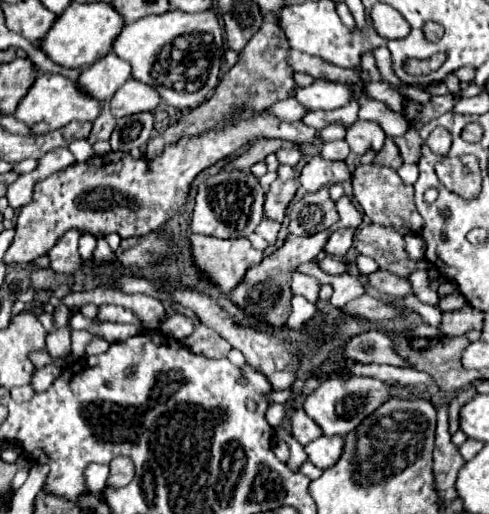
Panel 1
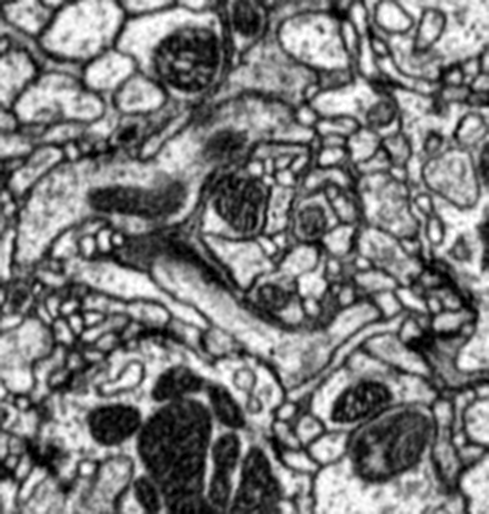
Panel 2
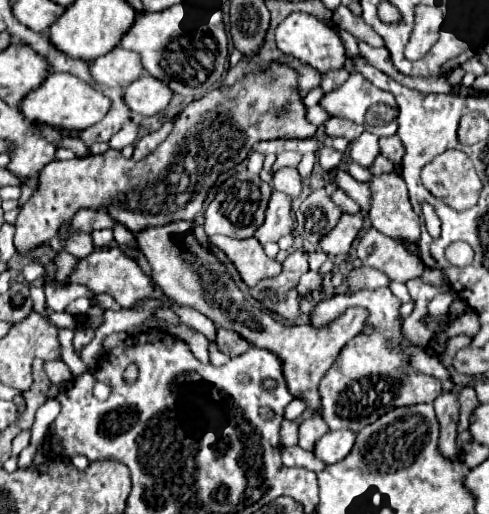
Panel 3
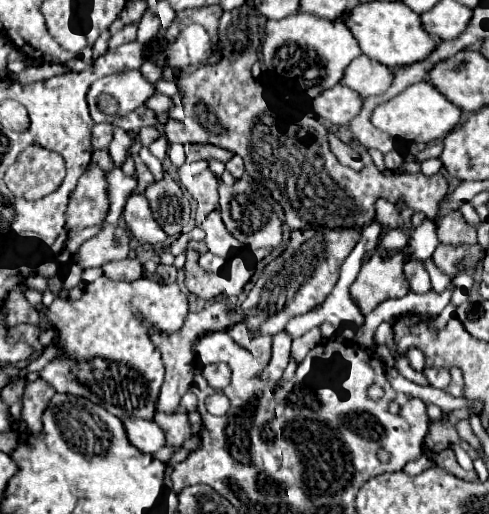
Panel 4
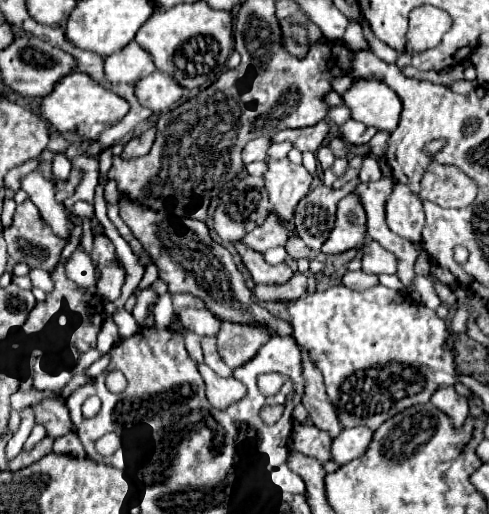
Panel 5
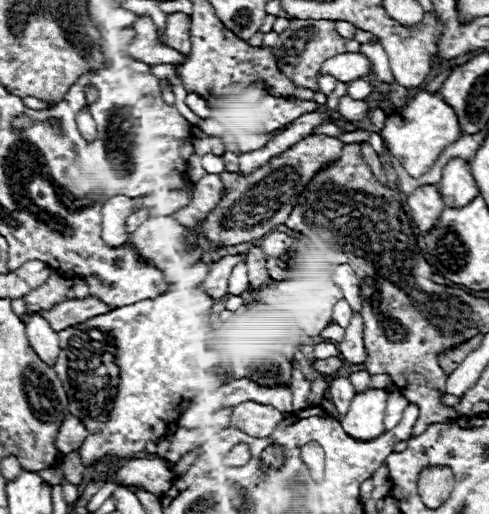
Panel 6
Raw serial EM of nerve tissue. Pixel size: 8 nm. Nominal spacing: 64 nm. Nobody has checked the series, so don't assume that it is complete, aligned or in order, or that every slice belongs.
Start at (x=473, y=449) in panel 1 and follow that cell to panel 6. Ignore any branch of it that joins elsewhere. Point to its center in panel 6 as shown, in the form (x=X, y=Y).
(x=8, y=466)

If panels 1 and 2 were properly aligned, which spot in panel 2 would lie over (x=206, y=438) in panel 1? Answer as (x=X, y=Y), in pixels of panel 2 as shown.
(x=203, y=436)

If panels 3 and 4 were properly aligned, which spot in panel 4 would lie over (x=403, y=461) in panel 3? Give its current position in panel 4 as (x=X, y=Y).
(x=83, y=451)

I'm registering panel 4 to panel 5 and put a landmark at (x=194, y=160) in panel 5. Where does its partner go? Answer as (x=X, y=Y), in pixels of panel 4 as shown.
(x=296, y=170)

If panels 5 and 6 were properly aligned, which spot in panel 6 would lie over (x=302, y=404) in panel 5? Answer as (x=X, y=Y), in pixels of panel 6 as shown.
(x=90, y=289)

